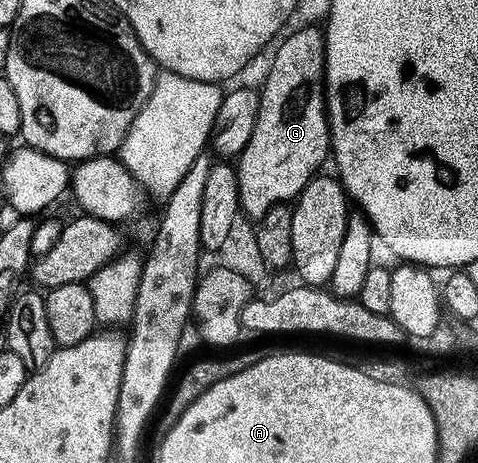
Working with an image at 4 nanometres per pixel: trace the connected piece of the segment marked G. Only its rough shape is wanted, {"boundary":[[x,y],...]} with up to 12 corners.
{"boundary":[[323,29],[278,48],[239,154],[263,218],[328,164]]}

